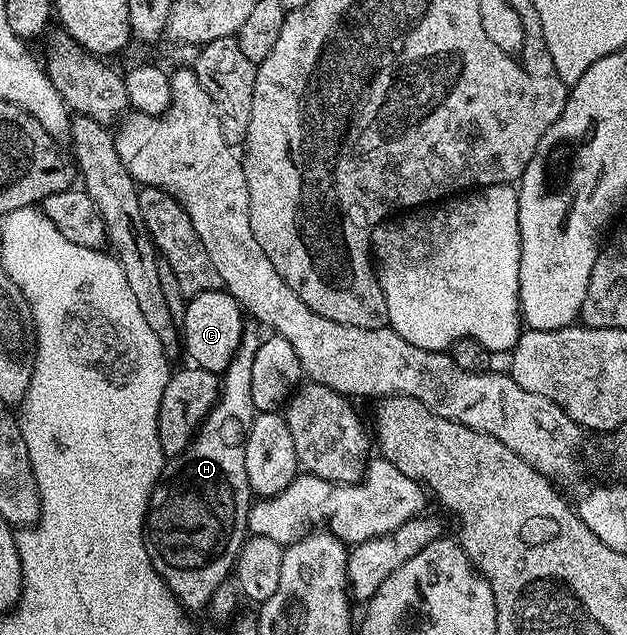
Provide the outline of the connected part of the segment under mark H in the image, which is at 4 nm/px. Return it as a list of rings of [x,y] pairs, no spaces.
[[[245,322],[244,332],[242,333],[242,341],[238,345],[238,349],[234,353],[234,357],[230,361],[230,365],[222,373],[220,379],[220,393],[216,397],[216,403],[212,407],[212,411],[204,418],[200,425],[200,430],[192,436],[192,442],[189,443],[187,449],[175,457],[169,458],[163,464],[160,478],[155,480],[152,496],[146,504],[146,514],[144,516],[144,550],[148,552],[152,568],[160,574],[160,582],[165,583],[168,587],[168,594],[175,599],[179,606],[187,609],[189,612],[207,608],[212,602],[212,594],[218,589],[218,585],[222,585],[233,574],[236,566],[236,559],[240,556],[240,548],[243,547],[248,531],[248,508],[254,502],[254,496],[248,478],[246,477],[246,437],[250,433],[250,425],[252,420],[256,418],[258,412],[254,405],[254,397],[250,397],[250,380],[252,370],[254,369],[254,356],[258,354],[262,331],[255,322]]]

